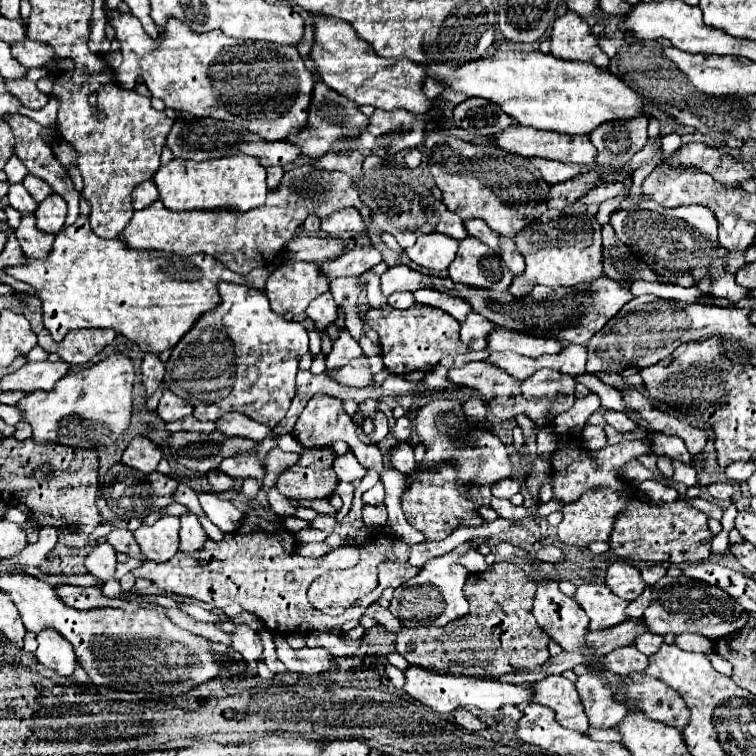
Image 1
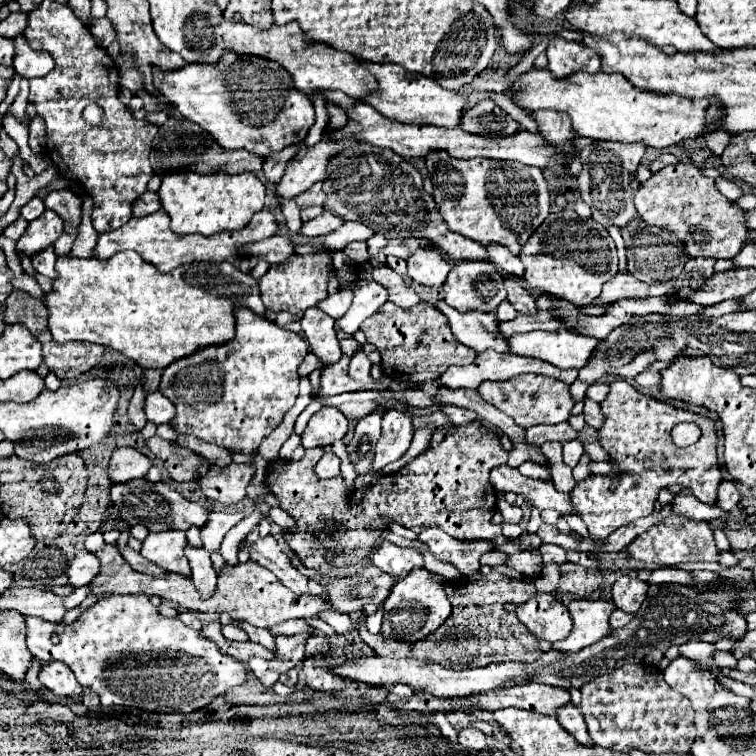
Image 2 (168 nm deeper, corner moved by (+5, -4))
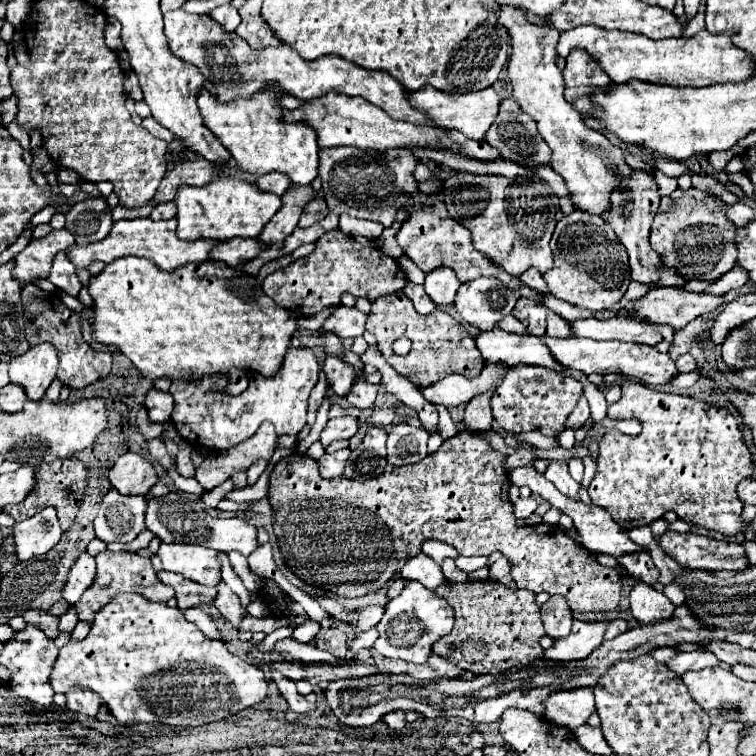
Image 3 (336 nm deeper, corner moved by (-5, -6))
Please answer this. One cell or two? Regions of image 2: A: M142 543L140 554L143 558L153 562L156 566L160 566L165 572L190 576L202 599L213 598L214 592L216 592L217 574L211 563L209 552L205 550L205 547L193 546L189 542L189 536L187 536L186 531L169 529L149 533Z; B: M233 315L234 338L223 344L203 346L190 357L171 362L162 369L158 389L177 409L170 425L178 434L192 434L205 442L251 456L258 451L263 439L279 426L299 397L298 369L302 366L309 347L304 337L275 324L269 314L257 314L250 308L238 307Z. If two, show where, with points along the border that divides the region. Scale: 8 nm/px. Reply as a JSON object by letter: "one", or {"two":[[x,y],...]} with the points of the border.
{"A":{"two":[[189,542],[183,548],[183,552],[190,569],[190,575]]},"B":"one"}

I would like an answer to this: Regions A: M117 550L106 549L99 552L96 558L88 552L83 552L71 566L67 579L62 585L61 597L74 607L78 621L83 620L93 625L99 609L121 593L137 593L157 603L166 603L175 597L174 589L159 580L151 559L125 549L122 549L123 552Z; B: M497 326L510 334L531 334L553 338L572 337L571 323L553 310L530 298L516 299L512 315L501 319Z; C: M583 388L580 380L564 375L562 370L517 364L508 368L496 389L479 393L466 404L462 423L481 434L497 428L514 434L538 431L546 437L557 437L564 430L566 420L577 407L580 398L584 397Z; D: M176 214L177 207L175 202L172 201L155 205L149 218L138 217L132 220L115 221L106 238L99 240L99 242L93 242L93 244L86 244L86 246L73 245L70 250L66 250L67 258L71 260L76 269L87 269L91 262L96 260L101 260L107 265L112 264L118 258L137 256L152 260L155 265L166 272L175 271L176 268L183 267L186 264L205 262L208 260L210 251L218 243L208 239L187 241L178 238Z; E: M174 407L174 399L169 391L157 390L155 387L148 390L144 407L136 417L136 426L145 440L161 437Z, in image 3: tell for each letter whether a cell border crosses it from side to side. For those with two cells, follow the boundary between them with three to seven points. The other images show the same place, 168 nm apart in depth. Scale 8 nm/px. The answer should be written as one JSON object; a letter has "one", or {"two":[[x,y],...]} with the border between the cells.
{"A":{"two":[[96,558],[94,580],[73,606]]},"B":{"two":[[511,315],[522,324],[526,333]]},"C":{"two":[[494,389],[489,405],[495,427]]},"D":{"two":[[175,217],[158,220],[150,218]]},"E":{"two":[[144,406],[147,416],[152,421],[166,424]]}}

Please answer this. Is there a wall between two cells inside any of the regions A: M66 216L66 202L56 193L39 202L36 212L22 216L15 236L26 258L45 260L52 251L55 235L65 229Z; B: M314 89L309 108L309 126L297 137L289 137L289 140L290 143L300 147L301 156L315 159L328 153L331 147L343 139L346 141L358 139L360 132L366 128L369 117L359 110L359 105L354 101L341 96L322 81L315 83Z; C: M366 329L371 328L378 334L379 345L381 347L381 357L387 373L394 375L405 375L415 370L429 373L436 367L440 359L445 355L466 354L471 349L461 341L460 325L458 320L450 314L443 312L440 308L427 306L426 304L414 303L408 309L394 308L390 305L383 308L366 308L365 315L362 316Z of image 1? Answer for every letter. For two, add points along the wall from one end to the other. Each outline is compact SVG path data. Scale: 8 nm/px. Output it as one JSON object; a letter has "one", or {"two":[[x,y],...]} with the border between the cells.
{"A":{"two":[[33,212],[34,224],[43,232],[55,234]]},"B":"one","C":"one"}

